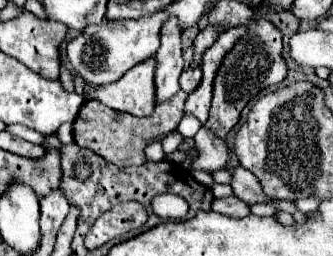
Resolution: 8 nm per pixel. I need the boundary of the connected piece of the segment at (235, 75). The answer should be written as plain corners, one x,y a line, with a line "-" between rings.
260,20
256,26
252,26
248,36
242,38
238,46
234,46
234,50
230,50
230,54
224,58
214,78
214,98
212,98
210,118
206,120
204,126
212,130
220,140
226,140
226,136
238,124
246,104
260,90
282,82
286,72
288,72
286,62
282,62
282,34
270,22

